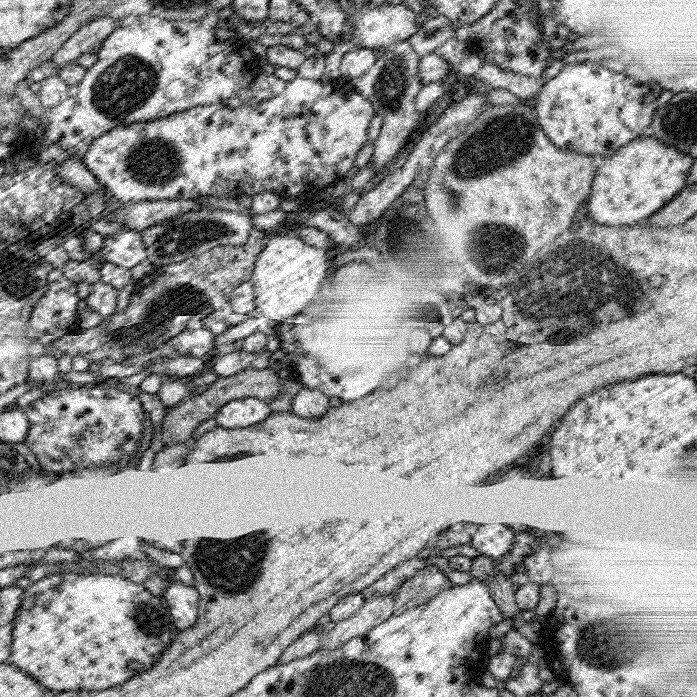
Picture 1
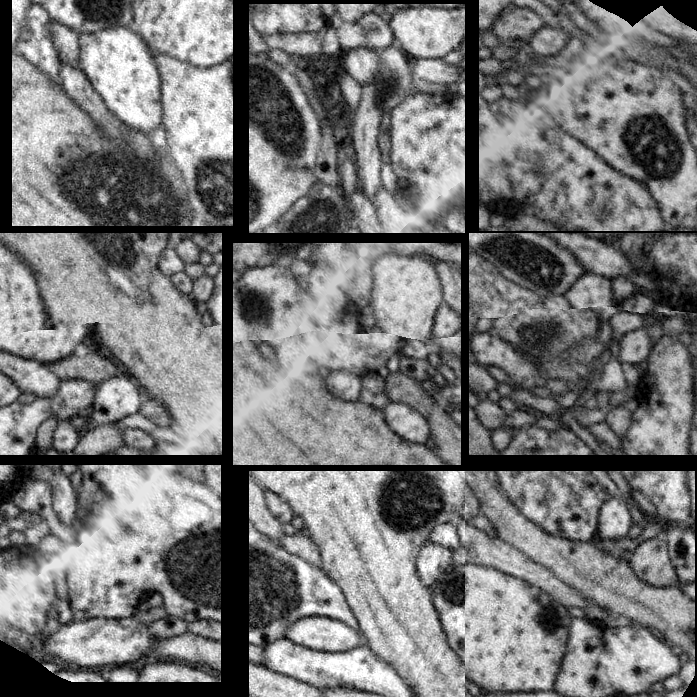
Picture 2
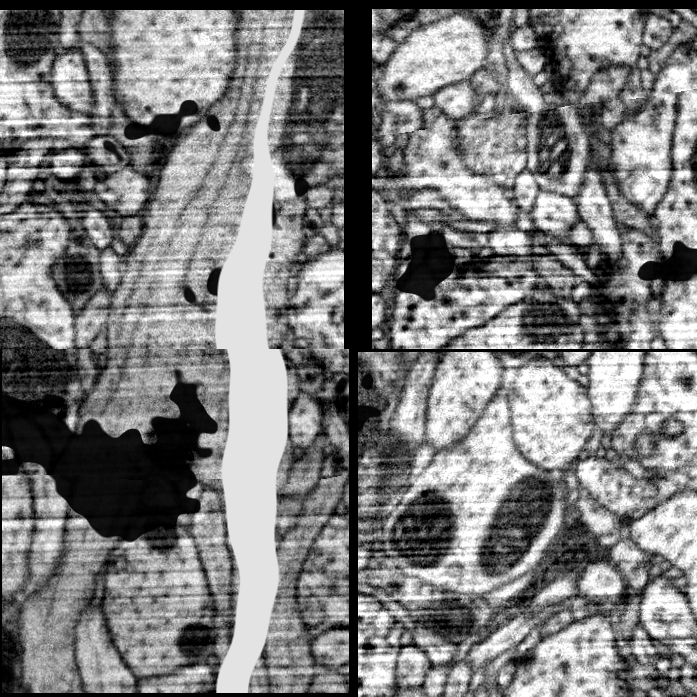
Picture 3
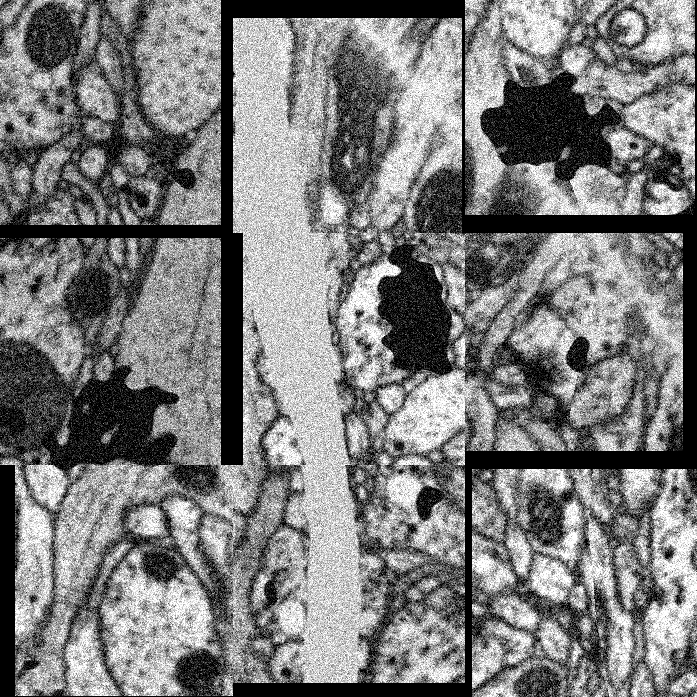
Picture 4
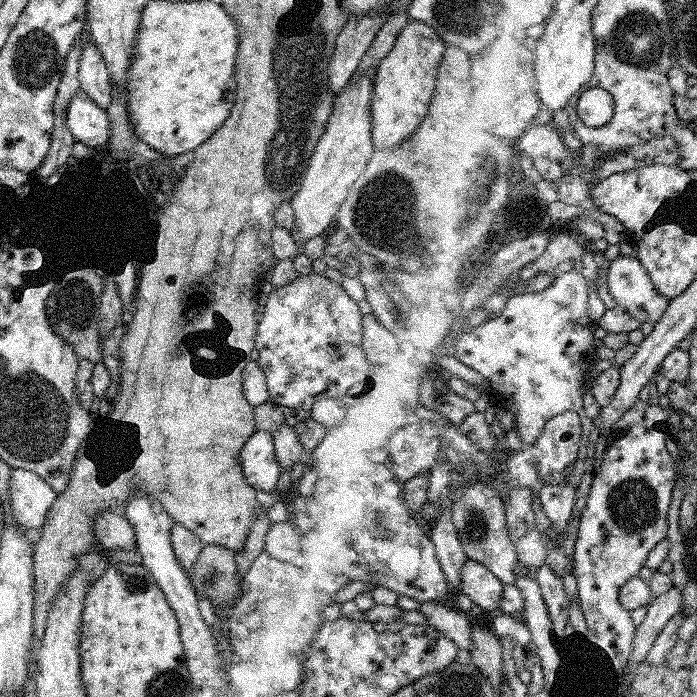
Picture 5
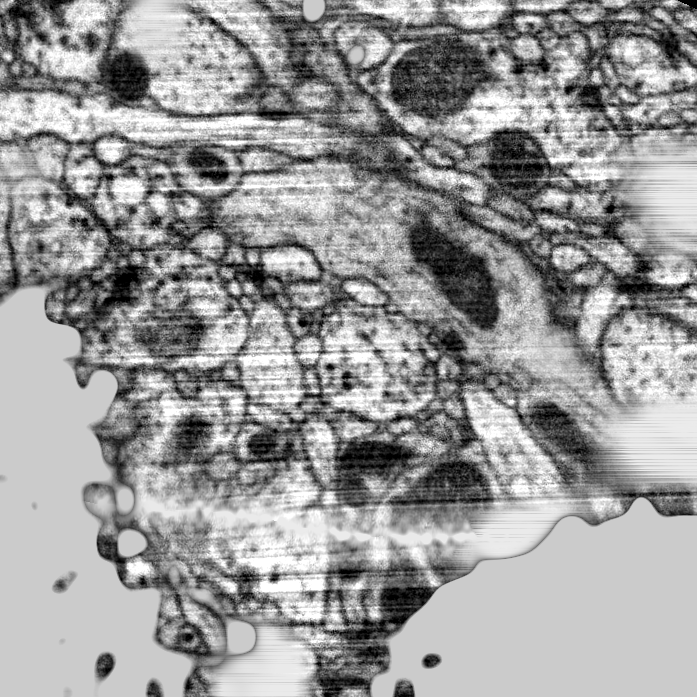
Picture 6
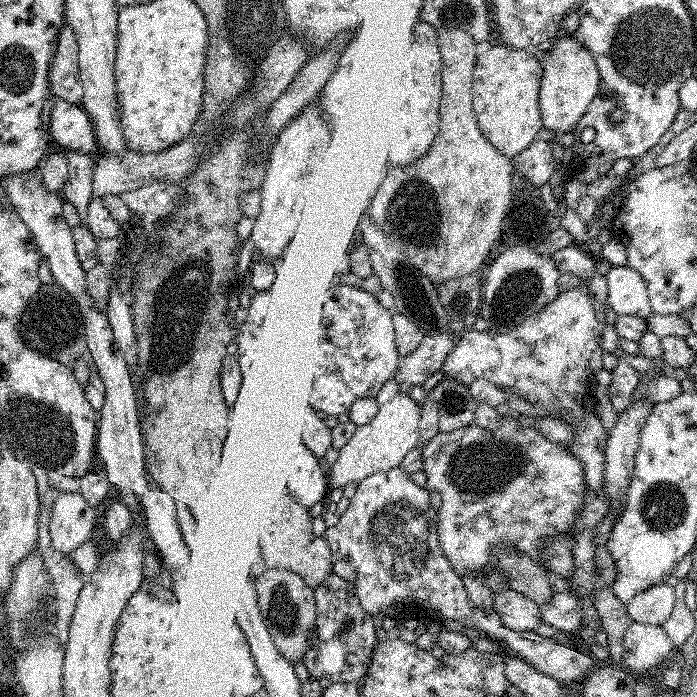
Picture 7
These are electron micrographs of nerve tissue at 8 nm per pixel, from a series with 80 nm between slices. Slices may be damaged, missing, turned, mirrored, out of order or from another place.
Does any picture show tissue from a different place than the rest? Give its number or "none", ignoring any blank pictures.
none

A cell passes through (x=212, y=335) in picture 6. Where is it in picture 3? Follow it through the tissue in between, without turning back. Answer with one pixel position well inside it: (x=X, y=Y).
(x=433, y=160)

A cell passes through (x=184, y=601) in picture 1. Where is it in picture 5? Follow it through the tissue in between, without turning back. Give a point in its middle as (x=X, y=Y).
(x=115, y=532)

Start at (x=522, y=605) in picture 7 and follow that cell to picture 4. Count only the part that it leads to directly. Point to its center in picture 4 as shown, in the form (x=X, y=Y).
(x=550, y=579)

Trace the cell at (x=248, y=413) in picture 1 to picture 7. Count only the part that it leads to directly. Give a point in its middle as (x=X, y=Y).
(x=306, y=483)

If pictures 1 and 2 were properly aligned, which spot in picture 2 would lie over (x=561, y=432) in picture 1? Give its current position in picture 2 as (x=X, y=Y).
(x=34, y=319)

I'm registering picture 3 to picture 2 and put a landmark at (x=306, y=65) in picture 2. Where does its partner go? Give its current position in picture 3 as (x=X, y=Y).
(x=576, y=525)

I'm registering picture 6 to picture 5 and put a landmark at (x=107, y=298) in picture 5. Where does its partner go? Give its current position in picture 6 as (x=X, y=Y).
(x=509, y=202)

